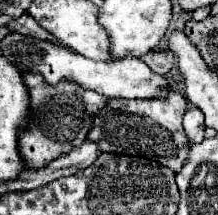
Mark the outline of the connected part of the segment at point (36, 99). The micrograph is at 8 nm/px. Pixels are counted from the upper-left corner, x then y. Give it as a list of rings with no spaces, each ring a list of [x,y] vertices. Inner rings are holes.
[[[23,74],[25,84],[31,90],[31,126],[21,132],[21,156],[27,162],[27,168],[41,168],[59,154],[69,152],[71,148],[85,142],[85,132],[93,120],[93,112],[109,100],[97,92],[77,88],[77,84],[45,84],[43,76]]]

